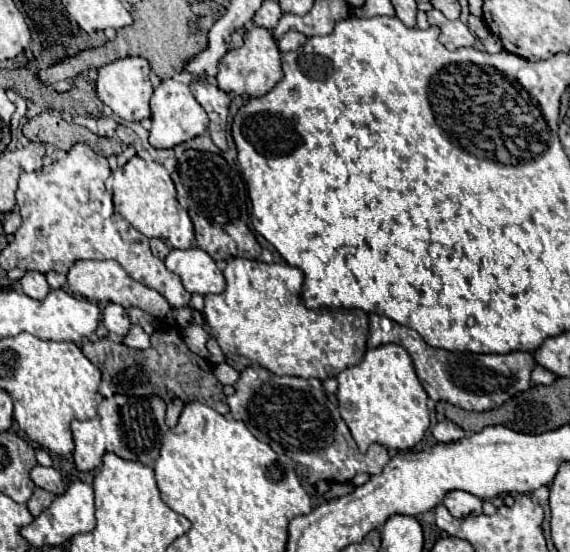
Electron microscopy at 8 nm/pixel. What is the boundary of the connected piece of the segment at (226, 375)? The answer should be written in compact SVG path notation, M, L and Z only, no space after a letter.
M218 364L218 366L214 368L214 374L216 374L216 378L218 378L222 384L236 384L236 382L238 382L238 376L240 376L230 364Z

